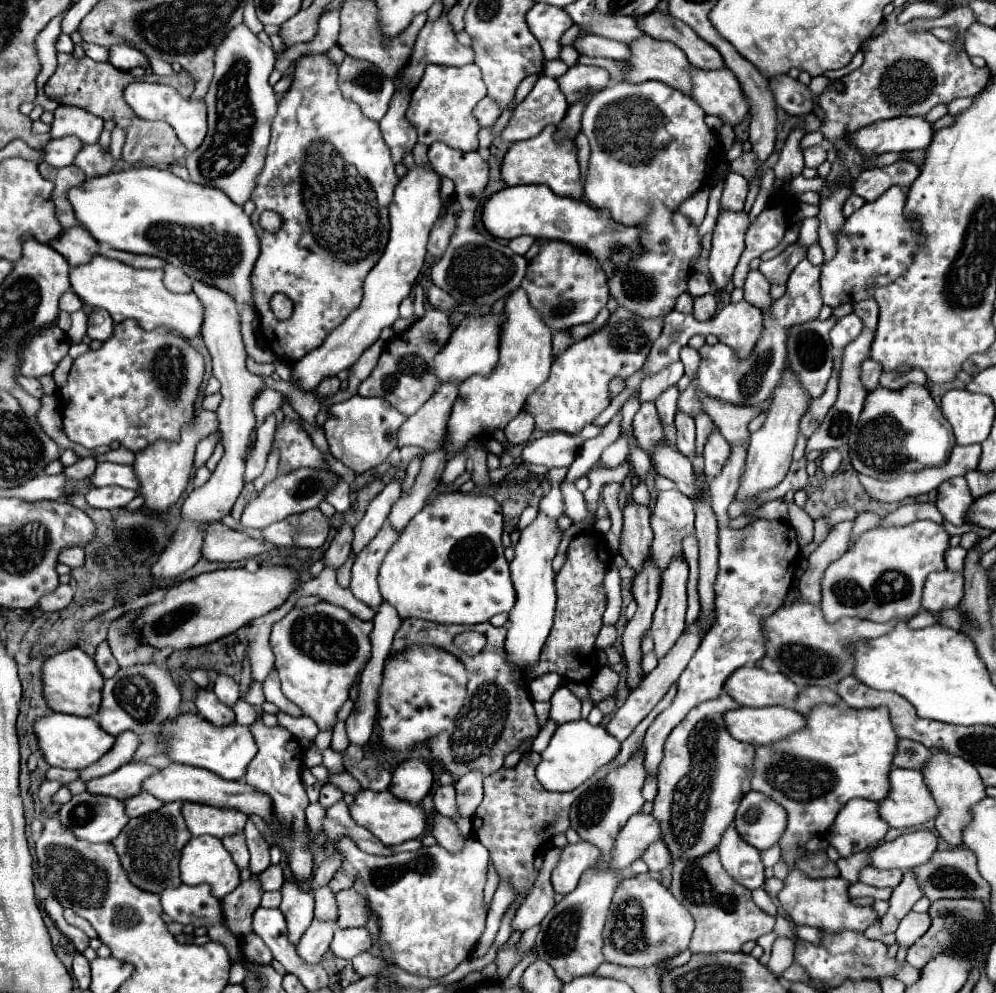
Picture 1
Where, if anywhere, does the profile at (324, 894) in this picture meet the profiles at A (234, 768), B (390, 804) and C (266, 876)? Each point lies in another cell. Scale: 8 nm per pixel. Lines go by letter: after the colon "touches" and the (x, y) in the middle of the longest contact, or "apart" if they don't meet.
A: apart
B: apart
C: apart

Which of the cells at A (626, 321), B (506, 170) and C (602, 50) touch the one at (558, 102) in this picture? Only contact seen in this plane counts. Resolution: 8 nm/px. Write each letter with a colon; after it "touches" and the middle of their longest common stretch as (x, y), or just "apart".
A: apart
B: touches (535, 135)
C: apart

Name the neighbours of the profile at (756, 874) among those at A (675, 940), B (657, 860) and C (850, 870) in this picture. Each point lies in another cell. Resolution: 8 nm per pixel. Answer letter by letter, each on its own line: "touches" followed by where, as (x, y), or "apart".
A: apart
B: apart
C: apart

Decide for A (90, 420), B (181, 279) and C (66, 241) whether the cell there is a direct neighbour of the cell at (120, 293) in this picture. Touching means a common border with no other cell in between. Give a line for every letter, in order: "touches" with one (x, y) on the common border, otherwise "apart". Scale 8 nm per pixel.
A: touches (153, 328)
B: touches (172, 290)
C: touches (87, 261)

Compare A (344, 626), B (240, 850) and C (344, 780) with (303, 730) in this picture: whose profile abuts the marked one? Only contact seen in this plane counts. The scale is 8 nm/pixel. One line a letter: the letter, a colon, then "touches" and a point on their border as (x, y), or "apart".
A: touches (313, 720)
B: apart
C: apart

